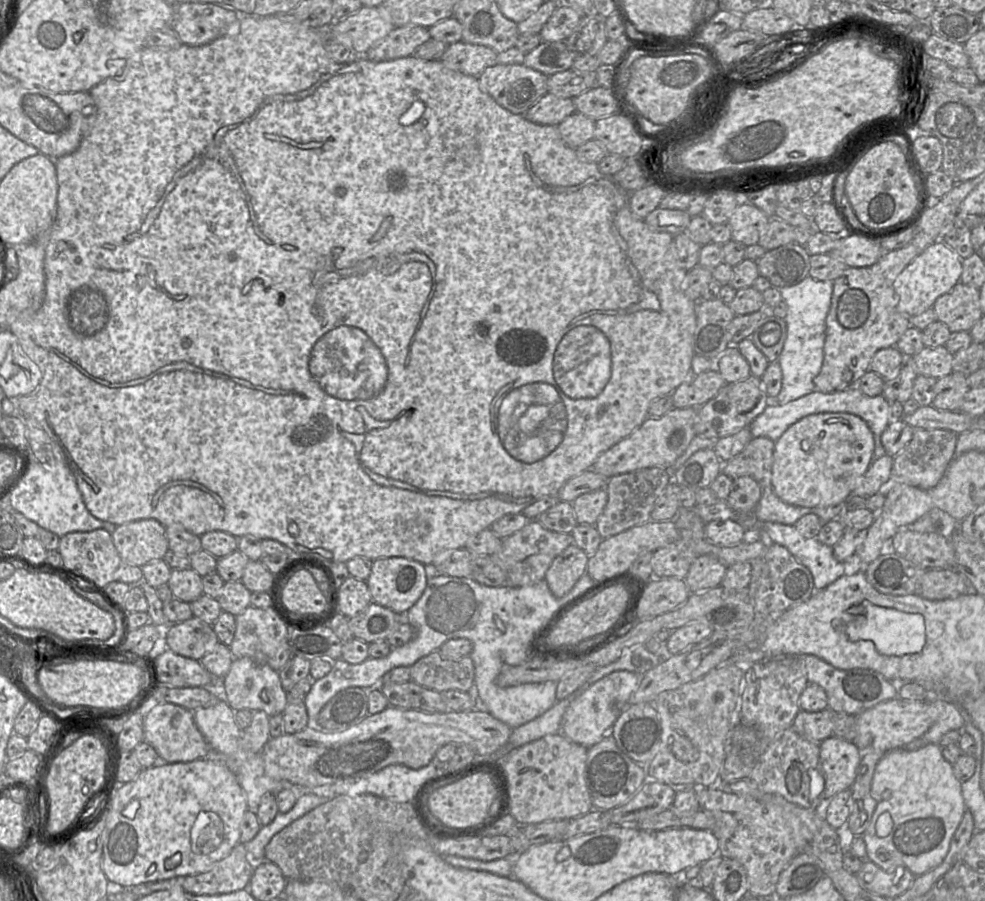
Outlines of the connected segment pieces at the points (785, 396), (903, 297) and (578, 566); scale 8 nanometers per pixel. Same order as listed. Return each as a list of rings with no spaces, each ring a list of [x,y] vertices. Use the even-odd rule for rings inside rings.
[[[807,276],[795,285],[779,288],[779,291],[787,305],[784,318],[787,337],[777,360],[782,370],[782,386],[778,396],[771,401],[786,404],[815,390],[813,380],[819,374],[824,359],[826,317],[831,304],[833,281]]]
[[[939,240],[929,245],[896,278],[893,287],[897,296],[897,310],[914,317],[933,307],[936,299],[949,292],[960,282],[962,259]]]
[[[574,543],[554,558],[546,571],[545,580],[556,598],[565,596],[587,572],[588,559],[589,555]]]

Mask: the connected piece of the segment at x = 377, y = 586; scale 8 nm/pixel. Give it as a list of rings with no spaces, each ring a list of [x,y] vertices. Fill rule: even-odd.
[[[389,556],[373,560],[366,584],[373,602],[397,614],[405,614],[421,597],[430,573],[428,565],[403,557]]]

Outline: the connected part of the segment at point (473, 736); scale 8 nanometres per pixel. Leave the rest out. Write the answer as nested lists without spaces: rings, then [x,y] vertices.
[[[388,706],[345,730],[325,732],[310,724],[296,733],[270,738],[261,755],[269,777],[292,783],[300,793],[368,775],[393,764],[420,769],[446,744],[466,745],[478,756],[490,755],[506,744],[512,730],[482,707],[461,712],[426,712]]]

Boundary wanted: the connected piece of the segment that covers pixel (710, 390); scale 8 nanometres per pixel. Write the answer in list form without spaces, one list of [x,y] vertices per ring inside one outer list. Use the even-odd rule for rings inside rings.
[[[711,369],[679,385],[673,395],[674,408],[699,408],[714,398],[726,381],[716,369]]]

